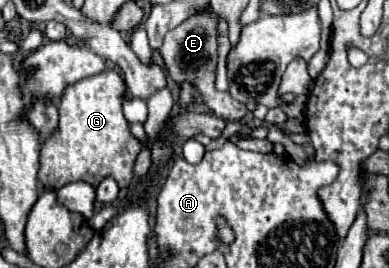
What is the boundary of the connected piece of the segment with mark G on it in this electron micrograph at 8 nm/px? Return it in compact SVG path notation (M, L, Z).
M114 69L86 77L64 91L58 105L58 131L48 137L40 151L38 181L46 189L60 189L72 181L86 181L96 187L106 177L116 179L120 187L130 185L132 165L140 151L140 141L130 133L130 125L124 119L124 99L126 83Z

